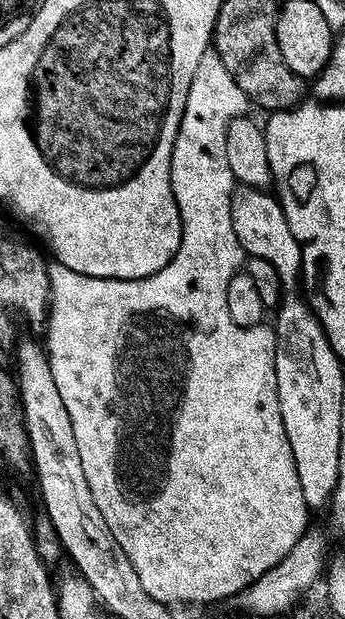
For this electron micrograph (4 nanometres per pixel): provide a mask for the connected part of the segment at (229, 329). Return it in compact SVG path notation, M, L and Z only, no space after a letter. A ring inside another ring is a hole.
M207 51L196 67L196 75L192 75L192 87L188 91L188 101L184 107L184 115L182 116L180 127L178 128L178 138L174 144L172 163L170 164L170 181L174 184L174 198L178 201L178 211L180 213L180 219L182 220L180 247L176 251L176 255L163 269L156 271L150 276L150 281L138 281L138 285L114 285L114 277L106 277L103 281L86 281L86 276L80 275L68 267L57 263L49 266L50 298L48 316L44 324L44 329L52 329L52 339L56 339L56 341L52 343L52 351L46 351L46 355L50 358L52 378L56 379L56 388L60 391L60 397L63 399L64 411L68 411L68 419L72 423L72 435L76 439L76 451L80 455L80 467L84 471L84 479L92 491L92 499L96 503L96 507L100 511L104 523L108 526L109 530L112 531L116 543L120 545L125 555L131 560L132 567L135 568L136 575L140 579L140 583L148 591L148 595L152 595L157 601L165 602L169 599L168 597L174 596L178 601L225 602L228 597L236 595L242 588L248 587L258 576L262 576L270 568L276 567L276 565L292 551L292 547L296 545L296 541L300 539L302 533L308 529L308 524L306 524L308 508L301 491L300 479L297 478L297 469L294 466L293 453L290 450L289 441L285 435L285 427L281 419L280 403L277 399L276 371L274 370L275 330L266 323L261 325L237 325L232 319L232 315L228 315L228 283L232 279L232 275L243 268L242 260L244 260L244 254L240 247L240 239L236 239L236 231L232 231L228 189L226 193L225 187L222 186L222 177L218 172L224 169L226 165L226 125L232 118L239 116L239 114L245 110L242 109L245 105L248 105L248 98L246 94L243 93L242 88L237 85L233 74L226 68L226 63L221 54L215 51ZM112 329L118 331L118 333L116 333L116 339L112 339L112 337L114 337L114 335L112 335Z

